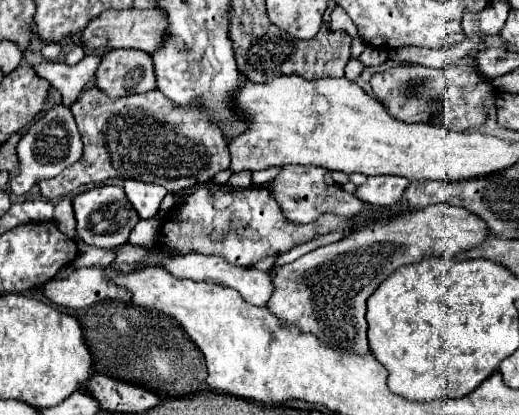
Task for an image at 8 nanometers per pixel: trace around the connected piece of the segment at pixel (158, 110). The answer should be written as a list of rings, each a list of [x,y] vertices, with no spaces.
[[[90,87],[74,101],[72,113],[98,113],[98,135],[90,137],[84,131],[90,121],[78,119],[84,141],[82,159],[66,167],[58,177],[38,183],[44,199],[62,199],[80,187],[98,187],[112,177],[158,183],[176,193],[208,183],[216,173],[230,167],[230,153],[222,133],[202,113],[174,105],[158,89],[112,99],[98,87]]]

